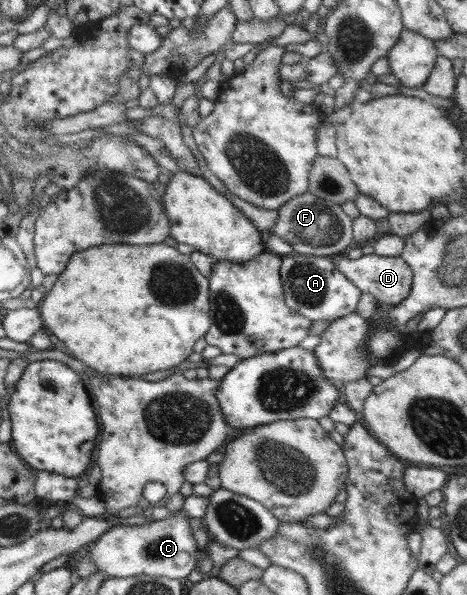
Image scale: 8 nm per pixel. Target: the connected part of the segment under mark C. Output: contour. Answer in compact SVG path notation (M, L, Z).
M179 511L145 525L117 525L98 538L90 558L96 569L106 573L108 578L130 578L136 575L187 579L195 569L198 559L198 545L191 531L189 515Z

